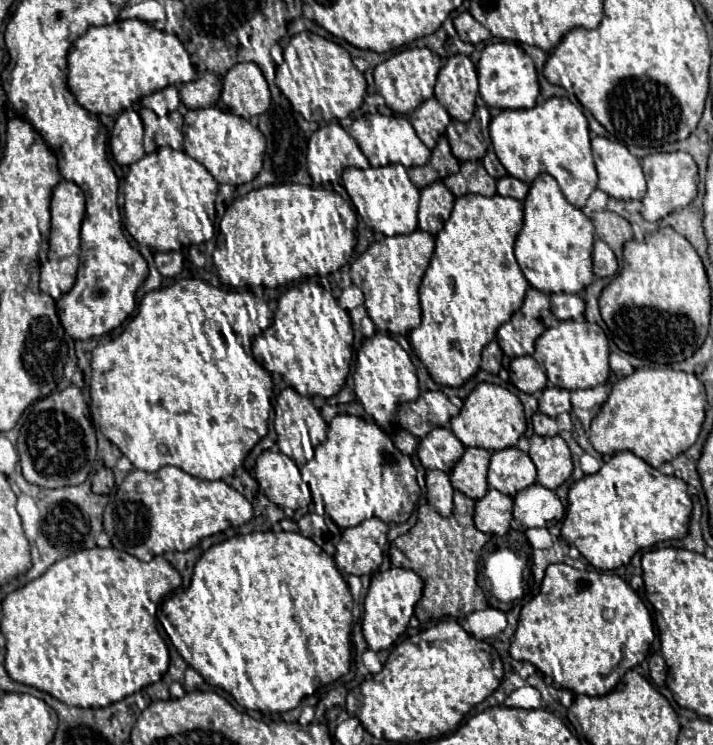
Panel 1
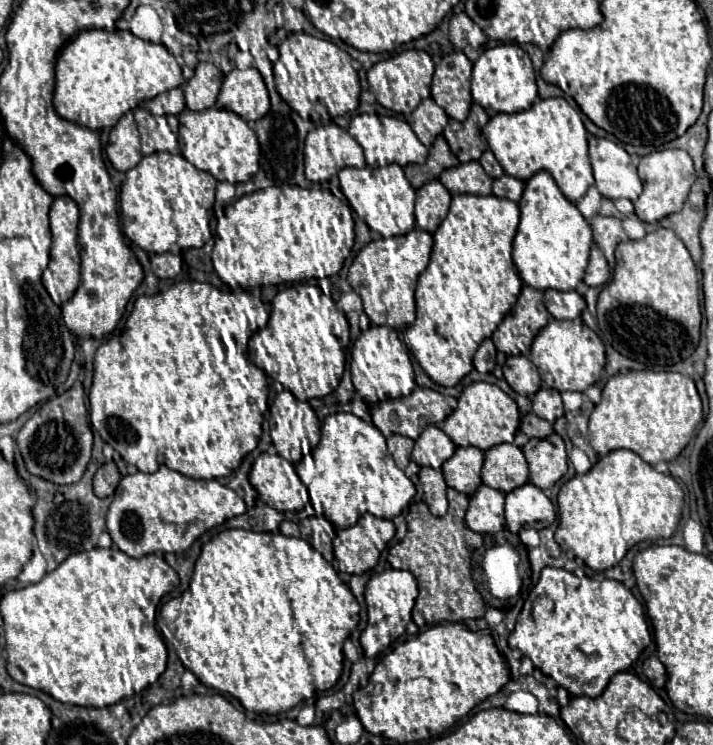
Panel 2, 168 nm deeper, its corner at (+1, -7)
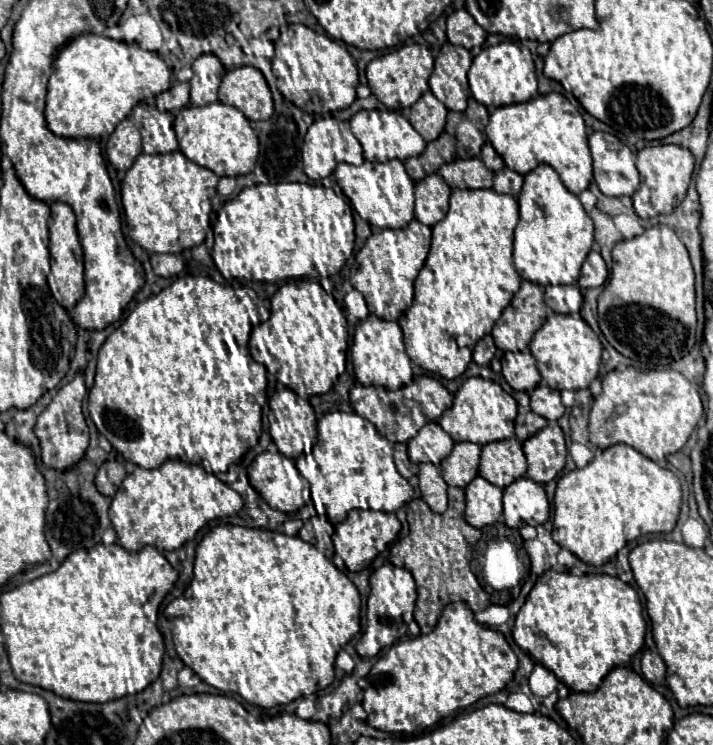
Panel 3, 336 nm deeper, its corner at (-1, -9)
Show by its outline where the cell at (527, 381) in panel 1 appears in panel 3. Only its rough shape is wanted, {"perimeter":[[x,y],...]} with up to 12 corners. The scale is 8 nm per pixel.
{"perimeter":[[504,352],[502,376],[514,390],[540,382],[528,352]]}

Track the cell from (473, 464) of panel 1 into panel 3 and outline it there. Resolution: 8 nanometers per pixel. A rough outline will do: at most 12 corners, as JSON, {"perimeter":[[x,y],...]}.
{"perimeter":[[456,442],[442,460],[448,486],[466,488],[478,476],[480,446]]}

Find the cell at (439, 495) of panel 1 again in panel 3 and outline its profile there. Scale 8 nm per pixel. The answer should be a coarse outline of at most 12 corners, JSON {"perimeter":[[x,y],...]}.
{"perimeter":[[430,462],[418,464],[420,492],[432,512],[448,506],[448,486]]}

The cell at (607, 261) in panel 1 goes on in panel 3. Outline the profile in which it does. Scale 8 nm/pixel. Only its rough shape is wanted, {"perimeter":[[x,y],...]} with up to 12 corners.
{"perimeter":[[592,250],[582,264],[578,286],[598,288],[608,278],[606,262]]}

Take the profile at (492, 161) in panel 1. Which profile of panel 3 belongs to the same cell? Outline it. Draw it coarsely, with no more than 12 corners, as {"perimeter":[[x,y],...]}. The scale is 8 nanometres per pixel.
{"perimeter":[[490,142],[482,146],[482,162],[492,172],[504,168],[504,160]]}

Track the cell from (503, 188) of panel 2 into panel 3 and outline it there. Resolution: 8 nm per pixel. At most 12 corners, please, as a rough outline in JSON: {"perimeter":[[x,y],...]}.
{"perimeter":[[510,168],[494,172],[494,190],[518,196],[524,178]]}

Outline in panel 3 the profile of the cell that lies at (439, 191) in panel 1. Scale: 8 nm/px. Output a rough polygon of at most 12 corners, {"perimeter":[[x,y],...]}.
{"perimeter":[[440,174],[416,182],[416,220],[434,226],[448,212]]}

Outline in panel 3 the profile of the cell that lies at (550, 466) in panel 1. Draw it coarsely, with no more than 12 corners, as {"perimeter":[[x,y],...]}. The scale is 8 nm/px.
{"perimeter":[[560,426],[522,444],[526,476],[546,484],[566,464]]}

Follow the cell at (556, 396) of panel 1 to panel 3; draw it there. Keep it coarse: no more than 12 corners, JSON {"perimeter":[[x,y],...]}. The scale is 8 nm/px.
{"perimeter":[[538,384],[530,392],[532,412],[556,422],[564,414],[560,392]]}

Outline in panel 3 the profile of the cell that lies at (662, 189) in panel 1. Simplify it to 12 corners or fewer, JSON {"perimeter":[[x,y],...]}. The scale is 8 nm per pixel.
{"perimeter":[[676,144],[636,154],[640,218],[670,214],[684,200],[694,156]]}

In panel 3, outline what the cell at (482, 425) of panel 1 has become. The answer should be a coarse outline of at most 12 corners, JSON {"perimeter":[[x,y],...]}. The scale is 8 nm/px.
{"perimeter":[[468,378],[438,424],[454,442],[514,436],[516,400]]}

